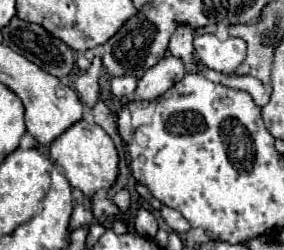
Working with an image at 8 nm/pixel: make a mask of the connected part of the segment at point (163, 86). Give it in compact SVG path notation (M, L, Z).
M164 57L158 65L148 69L148 73L144 73L144 77L138 81L132 101L154 101L156 97L162 97L172 85L182 81L184 75L186 69L180 59Z

